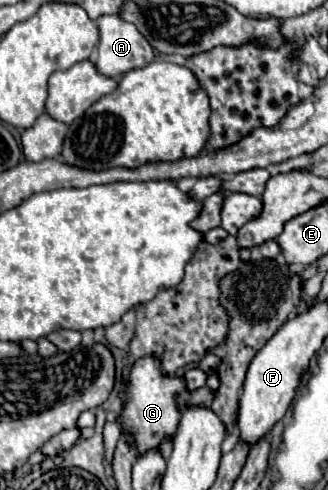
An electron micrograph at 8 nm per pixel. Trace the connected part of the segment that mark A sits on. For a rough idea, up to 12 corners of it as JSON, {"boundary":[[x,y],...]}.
{"boundary":[[100,16],[96,70],[108,78],[144,68],[154,50],[138,28]]}

